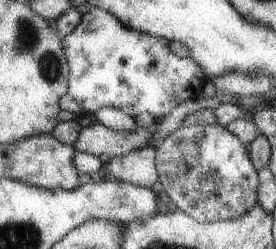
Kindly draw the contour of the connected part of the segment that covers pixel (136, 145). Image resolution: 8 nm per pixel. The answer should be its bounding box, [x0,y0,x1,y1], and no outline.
[72,122,154,158]

